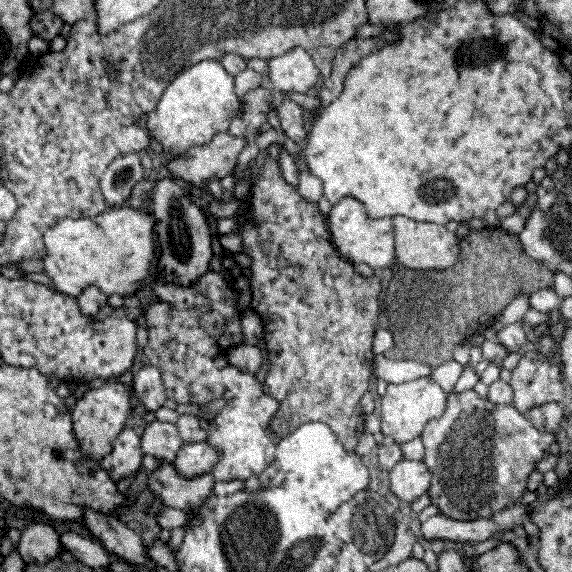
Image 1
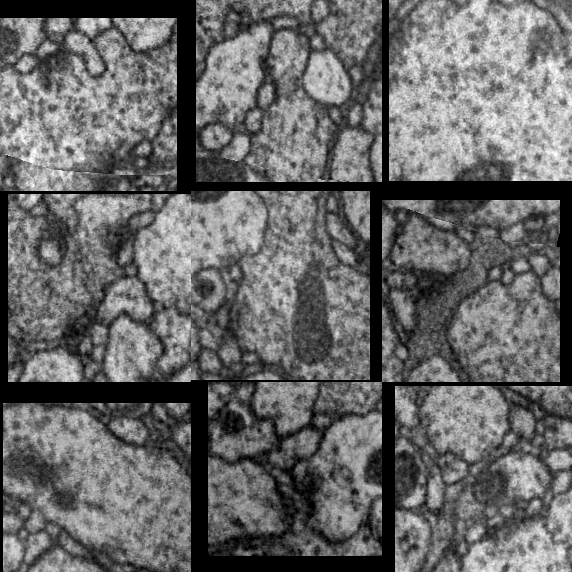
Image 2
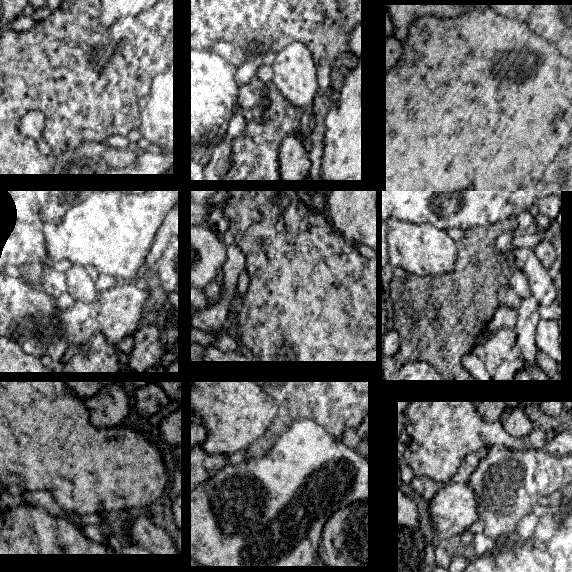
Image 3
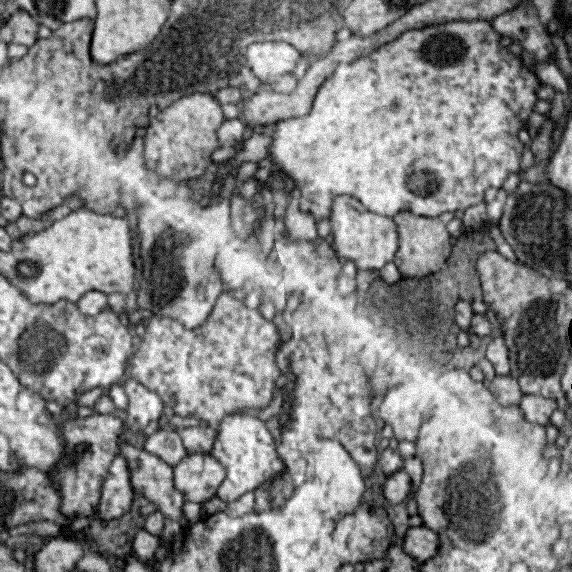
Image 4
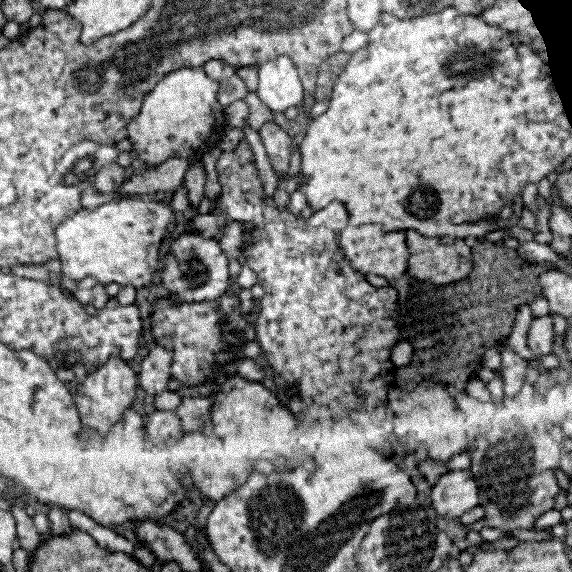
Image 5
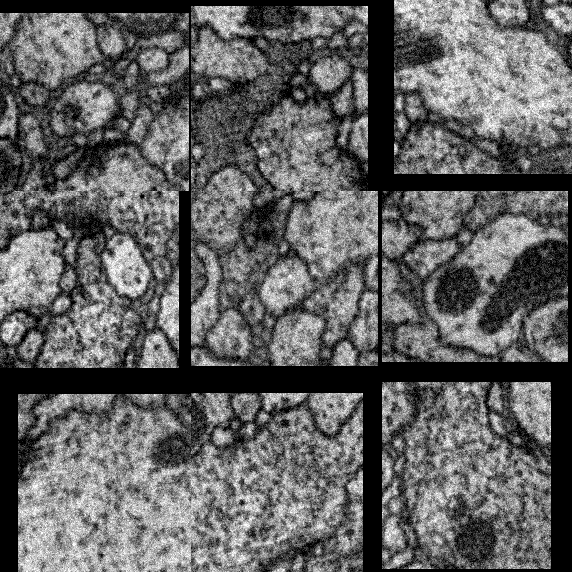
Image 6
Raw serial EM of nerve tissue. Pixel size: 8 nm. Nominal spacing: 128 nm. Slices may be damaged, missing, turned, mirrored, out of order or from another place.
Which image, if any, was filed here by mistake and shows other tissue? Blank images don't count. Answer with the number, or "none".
none

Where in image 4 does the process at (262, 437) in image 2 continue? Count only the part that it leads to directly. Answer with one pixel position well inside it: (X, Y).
(198, 477)

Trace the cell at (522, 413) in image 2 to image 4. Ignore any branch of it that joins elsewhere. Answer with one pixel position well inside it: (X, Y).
(507, 391)

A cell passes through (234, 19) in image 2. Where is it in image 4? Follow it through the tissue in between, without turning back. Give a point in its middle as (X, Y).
(231, 95)

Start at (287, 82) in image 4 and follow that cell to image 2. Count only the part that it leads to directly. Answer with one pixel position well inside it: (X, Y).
(336, 229)

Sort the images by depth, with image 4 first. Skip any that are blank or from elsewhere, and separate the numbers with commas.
4, 1, 5, 3, 6, 2

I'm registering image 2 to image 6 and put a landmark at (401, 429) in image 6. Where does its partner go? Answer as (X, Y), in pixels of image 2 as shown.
(233, 241)

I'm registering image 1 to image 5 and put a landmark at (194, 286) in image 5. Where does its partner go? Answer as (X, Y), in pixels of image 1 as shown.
(181, 269)

